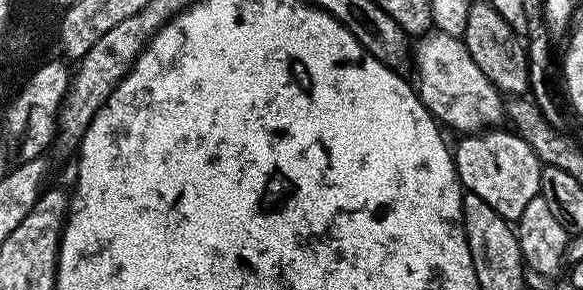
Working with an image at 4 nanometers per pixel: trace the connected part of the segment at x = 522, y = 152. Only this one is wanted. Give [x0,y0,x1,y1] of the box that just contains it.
[453,128,541,220]

